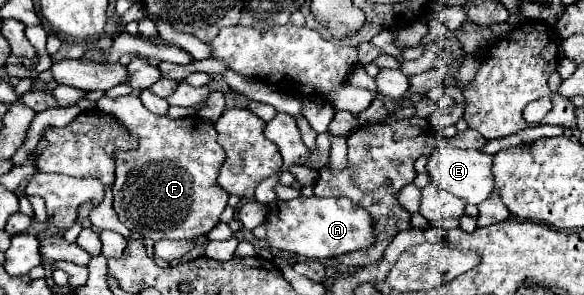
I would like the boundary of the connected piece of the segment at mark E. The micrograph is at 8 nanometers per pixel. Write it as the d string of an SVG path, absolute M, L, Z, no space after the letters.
M451 146L437 148L427 162L427 174L431 176L431 182L437 188L465 200L467 204L481 204L485 198L489 198L489 194L495 188L491 168L493 168L493 156L487 156L481 150L459 150Z

